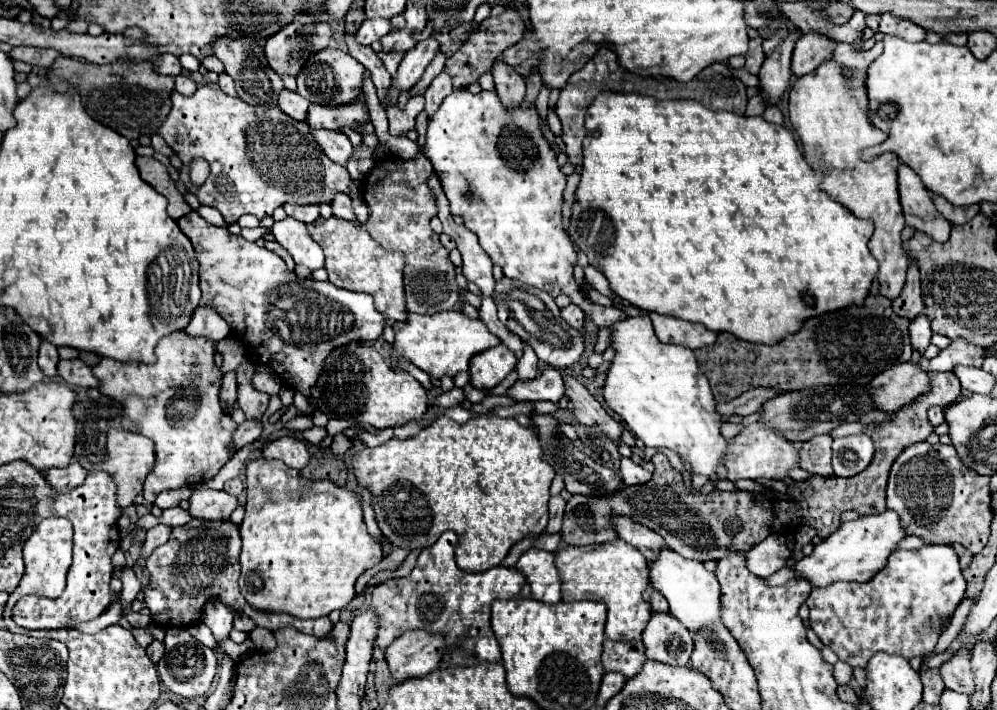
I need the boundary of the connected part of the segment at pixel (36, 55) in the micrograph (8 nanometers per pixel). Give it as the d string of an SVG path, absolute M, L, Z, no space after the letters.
M26 46L12 48L12 52L10 52L8 56L14 58L14 60L22 60L22 62L28 62L28 64L36 64L36 66L40 66L40 68L50 68L50 66L54 64L54 60L58 58L56 50L26 48Z

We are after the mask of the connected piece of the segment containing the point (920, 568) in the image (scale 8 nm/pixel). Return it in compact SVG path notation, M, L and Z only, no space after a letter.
M930 544L920 550L896 550L890 554L888 564L870 582L832 582L830 586L814 586L808 598L810 628L816 636L836 652L836 656L850 666L866 666L876 652L898 654L902 658L928 656L934 652L938 638L946 630L954 610L966 594L966 580L962 576L958 554L952 546Z

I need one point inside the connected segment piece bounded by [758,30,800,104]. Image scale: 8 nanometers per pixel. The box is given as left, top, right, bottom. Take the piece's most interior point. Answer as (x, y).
(775, 75)

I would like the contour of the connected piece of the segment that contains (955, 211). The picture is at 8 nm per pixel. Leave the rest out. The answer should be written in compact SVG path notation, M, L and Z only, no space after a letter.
M934 194L932 200L934 200L936 210L938 210L944 218L948 218L948 222L952 222L952 224L966 224L966 222L970 222L970 220L978 214L978 210L980 210L978 204L972 204L972 206L954 206L954 204L946 202L946 198L942 198L942 196L938 196L938 194Z

